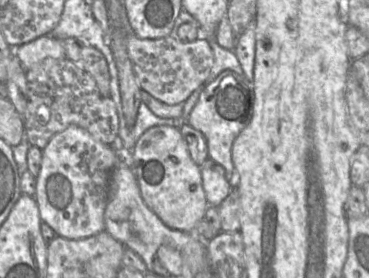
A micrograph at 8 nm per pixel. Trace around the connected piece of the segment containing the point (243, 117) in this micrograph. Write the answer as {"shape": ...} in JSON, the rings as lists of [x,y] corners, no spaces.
{"shape":[[[224,70],[202,90],[187,119],[187,123],[205,137],[209,158],[224,168],[232,187],[238,187],[239,183],[239,174],[232,161],[232,144],[251,119],[253,100],[254,92],[243,78],[232,70]]]}

